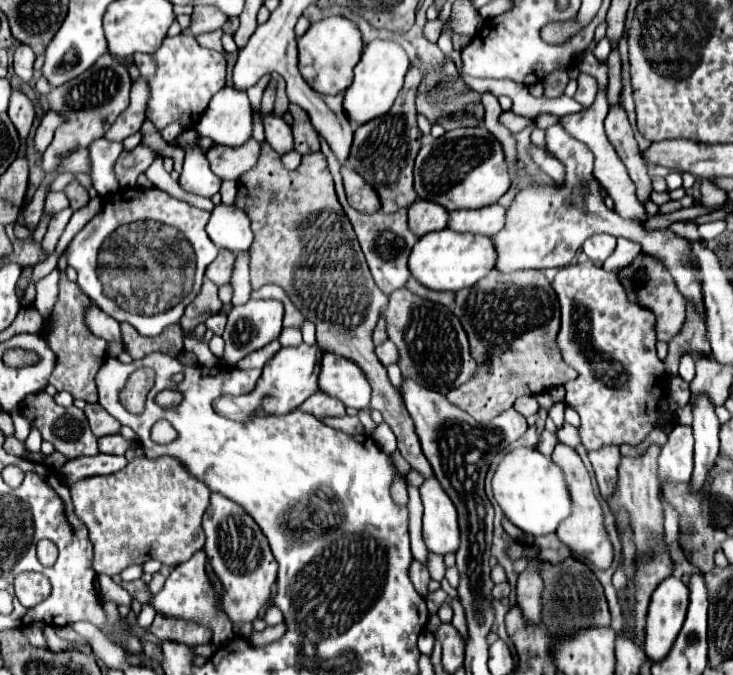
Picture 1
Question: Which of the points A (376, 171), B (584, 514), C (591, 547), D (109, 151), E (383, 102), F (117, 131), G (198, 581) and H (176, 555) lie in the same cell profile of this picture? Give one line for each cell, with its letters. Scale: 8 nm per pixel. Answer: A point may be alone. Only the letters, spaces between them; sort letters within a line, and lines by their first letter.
A
B C
D
E
F
G
H

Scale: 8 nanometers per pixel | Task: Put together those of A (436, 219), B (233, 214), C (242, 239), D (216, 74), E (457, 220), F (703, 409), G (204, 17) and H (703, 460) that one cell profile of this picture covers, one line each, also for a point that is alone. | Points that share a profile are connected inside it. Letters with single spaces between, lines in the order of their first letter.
A
B C
D
E
F H
G

